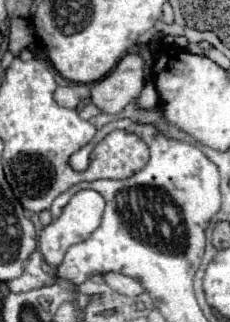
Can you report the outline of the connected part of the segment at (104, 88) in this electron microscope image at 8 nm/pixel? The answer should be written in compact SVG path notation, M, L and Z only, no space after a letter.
M126 54L108 76L92 84L92 104L106 114L118 114L128 102L140 96L144 84L144 60Z

